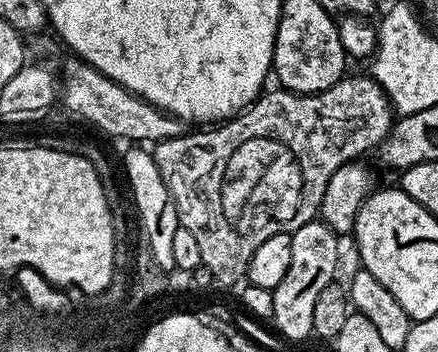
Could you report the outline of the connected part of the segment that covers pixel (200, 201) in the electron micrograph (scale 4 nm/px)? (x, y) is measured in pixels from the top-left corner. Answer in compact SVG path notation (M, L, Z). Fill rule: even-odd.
M352 75L338 80L330 89L326 89L317 95L299 95L293 91L283 89L265 90L260 98L251 107L244 108L239 115L213 126L211 129L196 129L191 133L185 133L178 137L163 139L161 143L155 144L151 148L154 165L158 165L158 173L162 173L162 181L170 193L170 197L176 206L176 216L182 227L190 229L194 233L194 238L198 240L198 250L202 252L202 264L206 269L210 269L215 282L224 287L232 287L239 279L243 280L248 274L250 257L254 257L254 249L262 245L262 241L270 241L270 237L275 235L286 235L296 231L302 225L313 222L319 216L320 202L326 193L326 185L330 185L330 177L338 173L342 165L359 160L360 155L364 155L368 150L379 148L380 143L390 133L394 122L394 108L388 95L376 84L376 80L364 75Z

